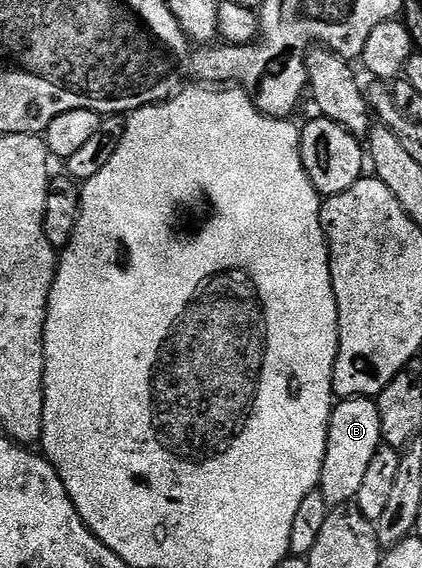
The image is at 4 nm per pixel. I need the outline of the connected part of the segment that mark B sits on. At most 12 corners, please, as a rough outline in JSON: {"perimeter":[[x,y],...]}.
{"perimeter":[[345,398],[329,419],[319,490],[349,506],[383,446],[376,399]]}

